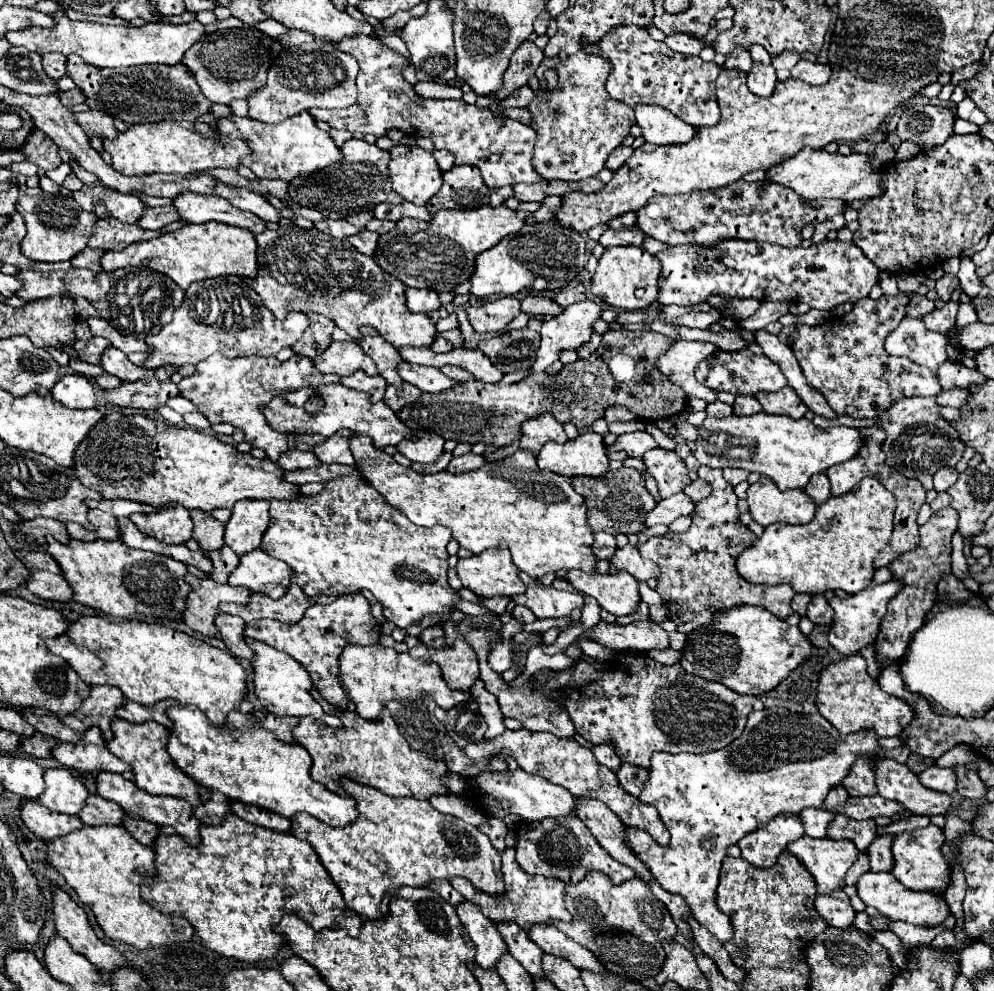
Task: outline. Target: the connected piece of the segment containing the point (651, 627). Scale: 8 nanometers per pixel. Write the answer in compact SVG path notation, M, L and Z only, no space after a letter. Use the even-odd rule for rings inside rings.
M600 621L590 631L584 633L586 639L602 643L614 651L650 651L650 649L666 649L670 645L668 633L654 621L634 621L628 625L614 625Z

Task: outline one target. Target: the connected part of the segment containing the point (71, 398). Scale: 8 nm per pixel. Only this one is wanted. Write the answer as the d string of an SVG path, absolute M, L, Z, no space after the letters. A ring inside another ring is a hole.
M66 373L52 387L52 397L72 409L92 409L96 407L94 387L88 377L78 373Z

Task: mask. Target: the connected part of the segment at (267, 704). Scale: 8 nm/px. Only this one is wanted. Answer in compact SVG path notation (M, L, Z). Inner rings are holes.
M244 637L244 641L250 645L250 649L254 651L254 659L252 659L252 669L254 669L254 695L258 697L260 705L266 711L272 711L274 715L294 715L294 717L304 717L304 715L312 715L314 719L326 723L328 727L342 727L342 721L334 715L328 715L322 711L322 705L318 701L312 699L310 689L312 689L312 679L308 675L308 671L304 671L304 667L294 661L292 657L288 657L282 651L276 651L274 647L256 641L252 637Z

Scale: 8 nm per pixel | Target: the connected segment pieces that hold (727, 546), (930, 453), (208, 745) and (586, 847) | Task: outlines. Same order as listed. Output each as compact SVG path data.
M700 467L698 477L712 485L712 493L696 503L696 511L690 515L690 529L686 533L670 531L660 537L650 537L640 547L640 555L660 567L656 591L668 607L668 619L676 623L680 633L692 633L694 629L712 623L716 611L734 605L760 605L778 619L786 619L792 615L790 601L796 595L792 587L752 585L736 571L736 557L756 539L756 535L738 523L738 497L734 495L732 485L722 477L722 469Z
M934 397L898 399L896 403L892 403L892 407L888 407L888 411L884 411L884 415L876 419L876 425L886 433L886 441L882 443L886 463L906 477L918 477L920 473L934 475L942 465L956 467L966 449L950 423L938 417L938 405Z
M174 705L166 709L166 715L172 721L166 741L168 755L196 783L220 791L228 799L274 811L286 819L304 811L332 827L344 827L358 817L356 801L336 795L310 779L312 757L304 747L280 743L256 723L252 713L230 711L222 725L206 719L196 705Z
M568 815L568 819L544 819L544 823L516 823L516 861L526 873L558 877L564 883L578 883L590 869L600 869L614 883L624 883L636 873L630 867L624 867L616 859L612 859L592 837L588 827L576 817Z

